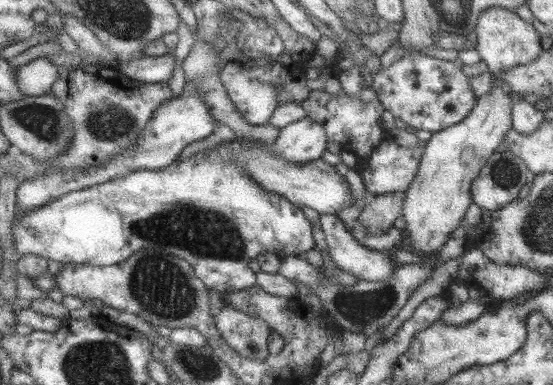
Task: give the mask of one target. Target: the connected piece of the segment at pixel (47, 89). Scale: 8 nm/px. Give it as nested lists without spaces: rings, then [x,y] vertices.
[[[40,57],[22,66],[19,75],[20,89],[32,96],[45,96],[52,93],[59,80],[59,67],[48,57]]]

